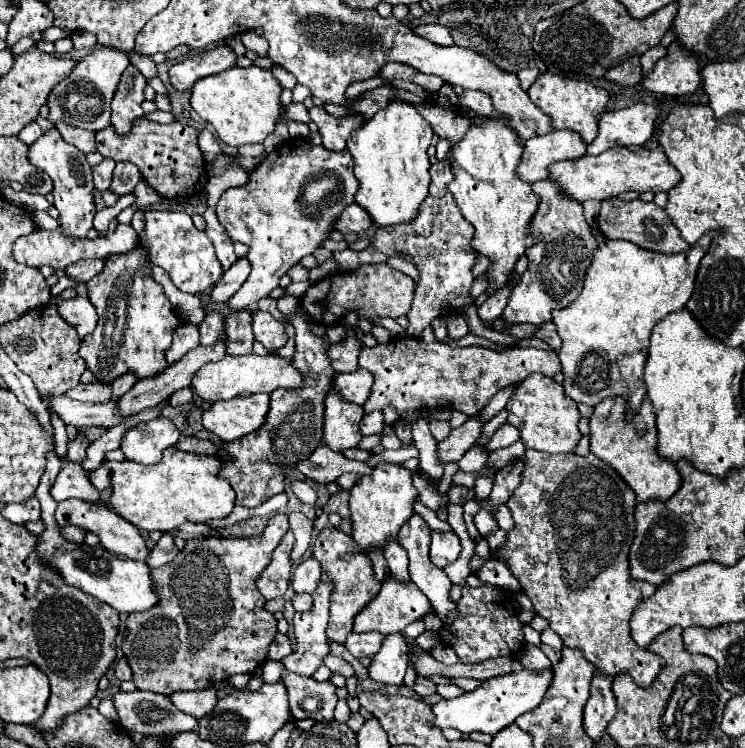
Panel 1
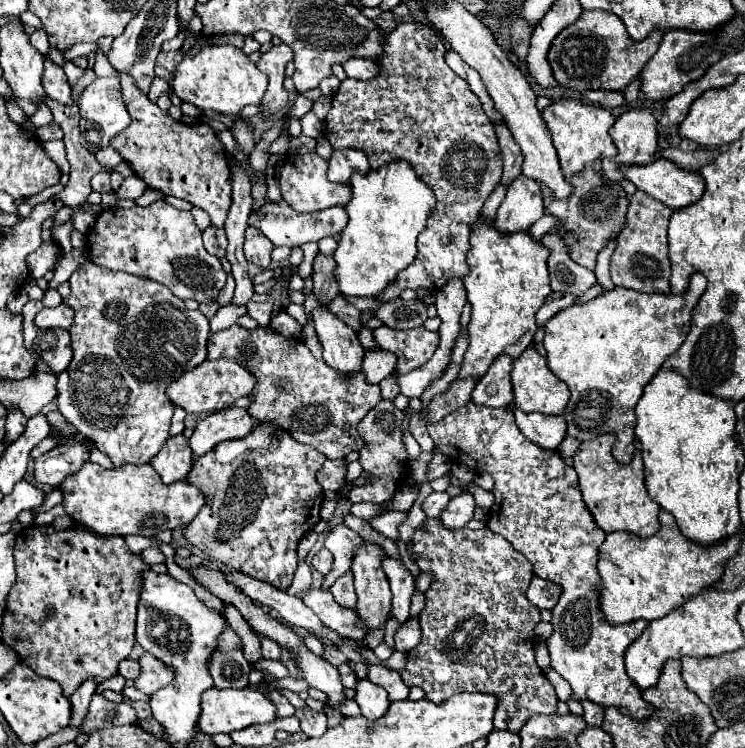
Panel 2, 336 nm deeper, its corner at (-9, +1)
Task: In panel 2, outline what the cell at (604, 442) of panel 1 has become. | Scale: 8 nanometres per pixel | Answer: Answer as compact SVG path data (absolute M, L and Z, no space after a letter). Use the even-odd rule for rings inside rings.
M603 434L591 442L581 442L575 452L575 472L579 474L579 490L583 494L583 502L591 510L595 524L605 532L631 532L635 536L651 536L659 530L659 506L649 498L645 480L643 480L643 462L641 452L635 454L633 462L627 466L619 466L611 456L615 436Z

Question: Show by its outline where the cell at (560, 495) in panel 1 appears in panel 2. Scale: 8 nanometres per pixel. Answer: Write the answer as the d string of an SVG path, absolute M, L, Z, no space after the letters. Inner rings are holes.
M467 402L467 406L461 406L459 410L453 410L443 418L441 422L427 424L427 432L435 442L435 450L447 456L451 462L465 464L473 470L485 470L495 480L495 504L489 512L487 528L491 528L497 534L503 534L511 546L521 552L535 568L535 576L547 578L551 582L557 582L563 588L561 600L553 608L553 634L547 638L547 648L551 656L551 668L561 674L571 686L571 696L579 702L591 700L603 708L617 708L623 714L627 714L635 722L643 722L651 716L653 708L641 698L641 690L629 680L623 664L625 650L631 642L635 642L643 630L647 628L645 620L635 620L629 624L609 626L603 620L601 610L597 608L597 550L605 540L605 532L599 530L593 522L591 512L585 508L585 502L581 500L577 474L571 466L563 464L563 458L557 450L543 450L529 442L521 430L515 424L513 412L505 408L489 408L489 406L475 406L473 402Z

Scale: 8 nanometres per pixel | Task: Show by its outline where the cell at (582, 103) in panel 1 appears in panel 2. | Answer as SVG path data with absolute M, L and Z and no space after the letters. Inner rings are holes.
M559 100L543 110L543 120L557 150L563 176L573 186L569 198L555 200L549 188L543 186L543 182L537 182L543 194L545 212L559 220L559 224L551 232L561 236L571 260L593 270L597 254L607 246L611 238L617 238L623 226L627 224L629 198L625 190L621 186L615 186L611 180L603 176L603 172L597 172L593 168L595 160L613 158L617 154L617 148L609 136L609 128L613 126L615 118L609 110L599 106L581 104L577 100Z

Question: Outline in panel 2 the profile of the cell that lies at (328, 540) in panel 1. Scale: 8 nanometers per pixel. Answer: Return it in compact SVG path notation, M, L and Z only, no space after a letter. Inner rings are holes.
M351 572L343 574L341 578L337 578L335 584L331 586L331 592L333 592L335 600L337 600L343 608L355 608L357 594L355 594L355 588L353 588L353 582L351 582Z

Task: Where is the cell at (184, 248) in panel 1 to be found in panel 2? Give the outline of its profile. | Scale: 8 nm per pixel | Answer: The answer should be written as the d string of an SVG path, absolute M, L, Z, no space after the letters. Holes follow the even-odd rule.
M163 200L147 208L103 210L87 234L87 242L91 262L109 270L125 270L135 276L151 278L167 286L181 300L191 298L199 304L209 304L215 302L219 290L225 286L227 274L221 260L203 248L201 230L195 226L191 212L181 212Z

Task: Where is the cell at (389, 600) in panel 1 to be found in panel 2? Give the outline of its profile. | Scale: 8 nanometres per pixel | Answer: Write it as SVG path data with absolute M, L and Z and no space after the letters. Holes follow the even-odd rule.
M323 588L309 590L301 600L319 616L323 626L327 626L329 630L335 630L339 636L349 640L363 638L365 630L359 630L359 626L355 626L357 622L355 610L341 608L329 590L323 590Z

